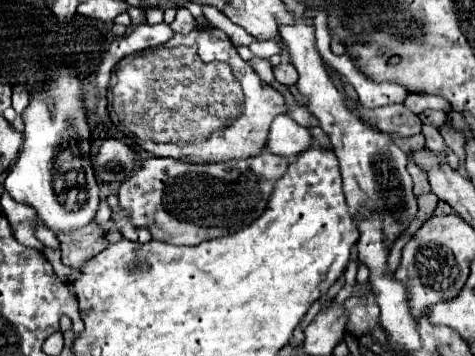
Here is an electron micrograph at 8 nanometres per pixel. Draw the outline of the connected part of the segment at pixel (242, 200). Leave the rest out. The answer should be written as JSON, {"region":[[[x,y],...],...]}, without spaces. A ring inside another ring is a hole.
{"region":[[[262,151],[256,157],[248,157],[240,161],[224,161],[224,163],[208,163],[208,165],[148,157],[138,161],[130,177],[122,183],[118,191],[120,205],[112,207],[112,213],[118,213],[120,209],[128,211],[130,213],[128,221],[134,227],[148,229],[152,237],[158,241],[172,243],[172,245],[198,245],[206,239],[224,237],[234,231],[240,231],[256,217],[260,217],[260,213],[264,211],[264,203],[272,193],[274,181],[278,179],[278,175],[284,175],[286,165],[288,165],[286,157],[280,157],[268,151]]]}

